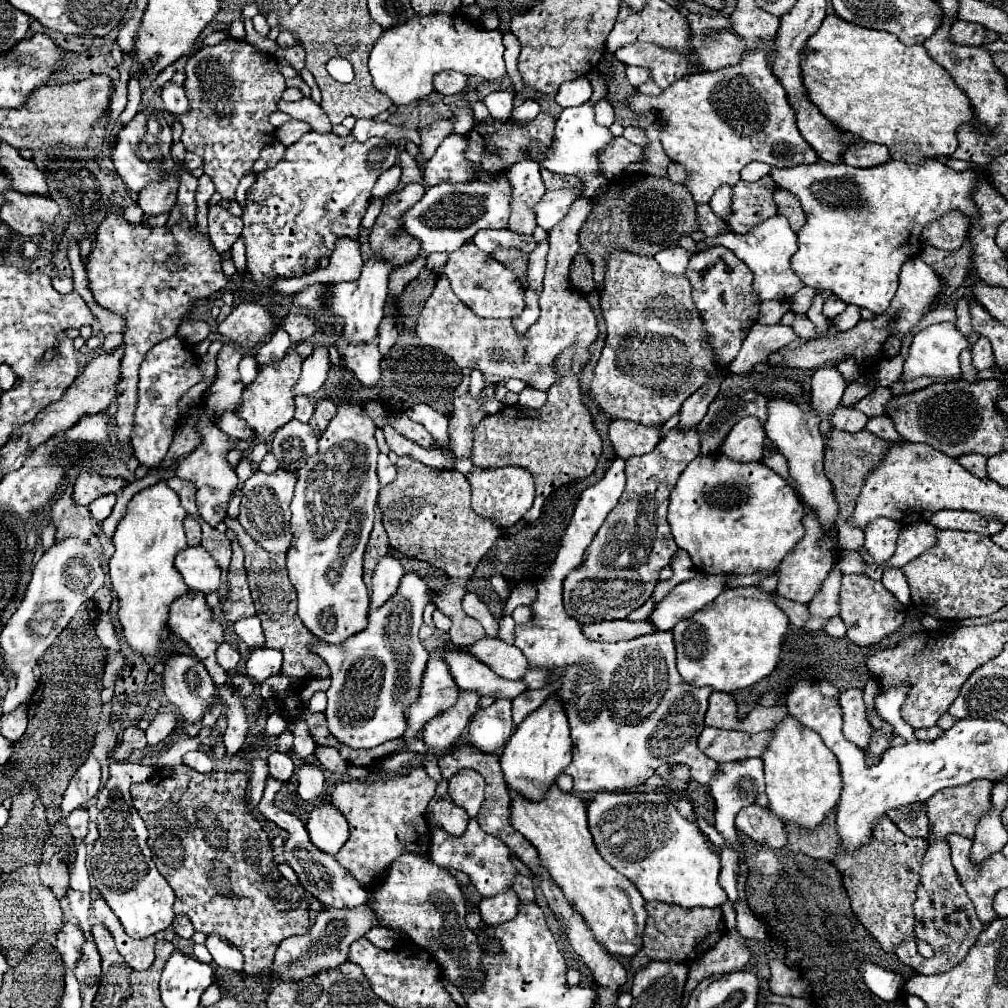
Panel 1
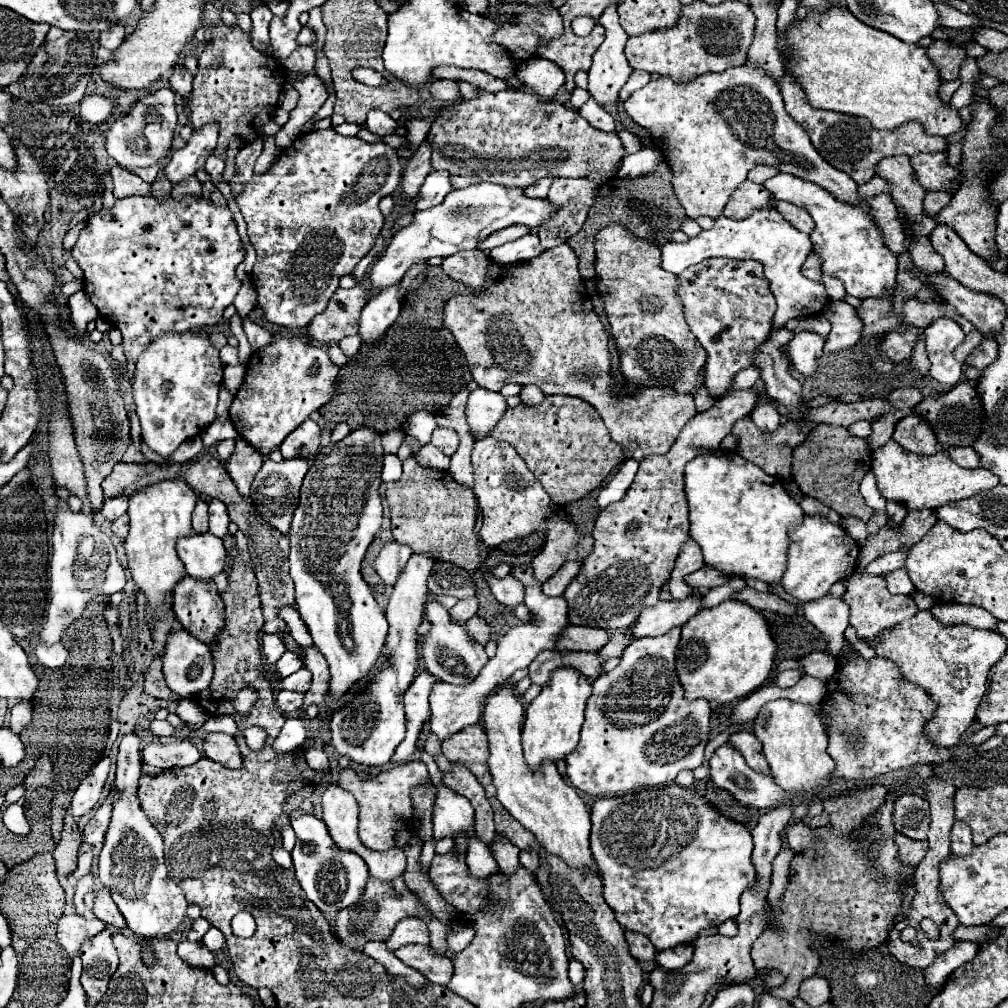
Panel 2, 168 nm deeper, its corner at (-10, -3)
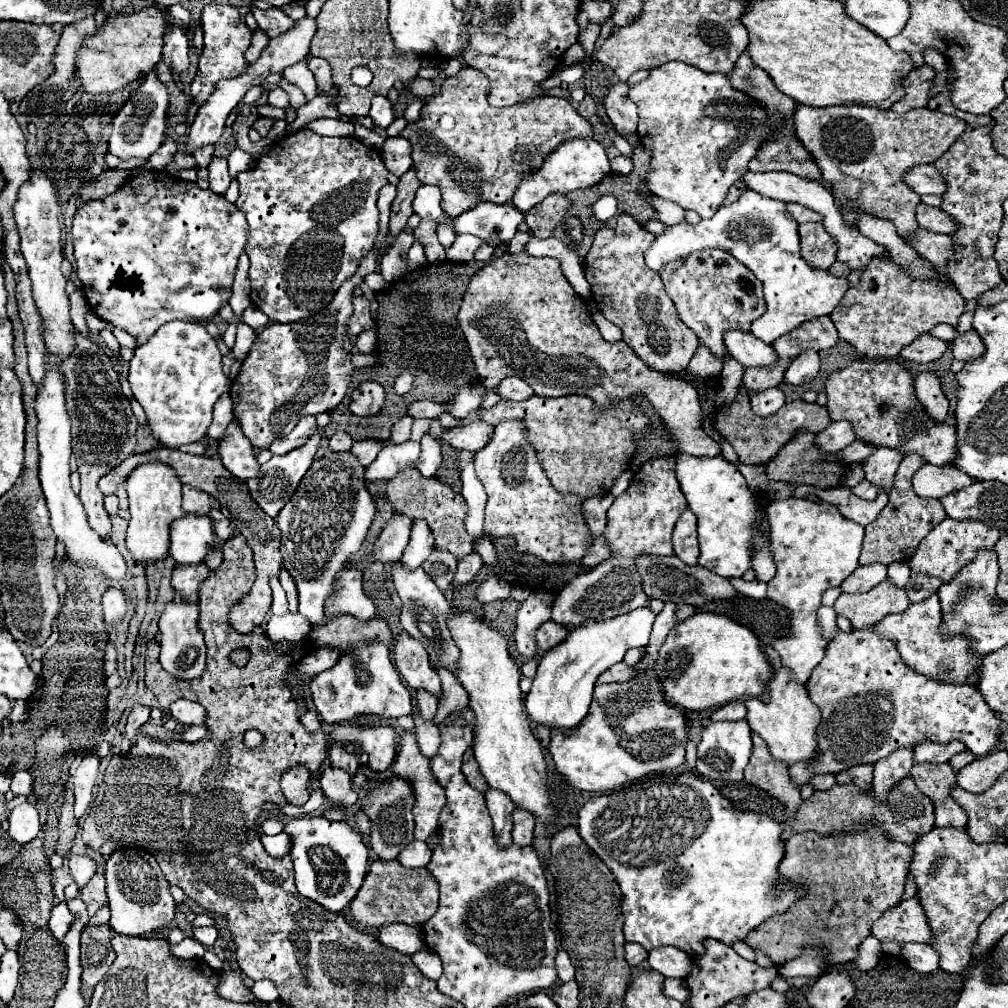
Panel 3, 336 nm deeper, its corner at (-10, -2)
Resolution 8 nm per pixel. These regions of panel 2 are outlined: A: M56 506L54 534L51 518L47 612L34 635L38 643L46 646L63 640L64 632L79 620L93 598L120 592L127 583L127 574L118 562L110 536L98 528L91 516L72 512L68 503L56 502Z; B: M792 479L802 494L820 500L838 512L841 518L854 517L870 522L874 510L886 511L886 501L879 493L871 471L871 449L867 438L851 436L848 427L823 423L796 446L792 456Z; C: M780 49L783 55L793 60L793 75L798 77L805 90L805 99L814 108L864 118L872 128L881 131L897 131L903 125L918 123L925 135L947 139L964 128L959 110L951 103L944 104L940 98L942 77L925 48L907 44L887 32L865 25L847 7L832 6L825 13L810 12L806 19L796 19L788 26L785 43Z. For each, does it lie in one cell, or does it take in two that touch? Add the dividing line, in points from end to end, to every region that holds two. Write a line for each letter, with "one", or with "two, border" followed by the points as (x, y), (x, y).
A: one
B: two, border (870, 471), (859, 483), (859, 492), (873, 510)
C: one

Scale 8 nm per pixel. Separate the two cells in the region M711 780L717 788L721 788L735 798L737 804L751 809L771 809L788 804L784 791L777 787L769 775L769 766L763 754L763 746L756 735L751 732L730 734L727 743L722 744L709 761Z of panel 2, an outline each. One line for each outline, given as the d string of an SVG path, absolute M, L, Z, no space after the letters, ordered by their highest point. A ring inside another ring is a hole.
M741 731L730 734L727 743L742 754L746 765L750 766L752 770L763 772L763 774L769 774L769 766L763 754L762 743L756 738L753 731Z
M728 743L722 744L709 761L710 775L708 780L711 780L717 788L721 788L731 794L735 798L737 804L749 807L751 809L771 809L788 804L787 796L784 791L777 787L772 779L772 775L763 774L757 770L752 770L746 765L744 757L738 750Z

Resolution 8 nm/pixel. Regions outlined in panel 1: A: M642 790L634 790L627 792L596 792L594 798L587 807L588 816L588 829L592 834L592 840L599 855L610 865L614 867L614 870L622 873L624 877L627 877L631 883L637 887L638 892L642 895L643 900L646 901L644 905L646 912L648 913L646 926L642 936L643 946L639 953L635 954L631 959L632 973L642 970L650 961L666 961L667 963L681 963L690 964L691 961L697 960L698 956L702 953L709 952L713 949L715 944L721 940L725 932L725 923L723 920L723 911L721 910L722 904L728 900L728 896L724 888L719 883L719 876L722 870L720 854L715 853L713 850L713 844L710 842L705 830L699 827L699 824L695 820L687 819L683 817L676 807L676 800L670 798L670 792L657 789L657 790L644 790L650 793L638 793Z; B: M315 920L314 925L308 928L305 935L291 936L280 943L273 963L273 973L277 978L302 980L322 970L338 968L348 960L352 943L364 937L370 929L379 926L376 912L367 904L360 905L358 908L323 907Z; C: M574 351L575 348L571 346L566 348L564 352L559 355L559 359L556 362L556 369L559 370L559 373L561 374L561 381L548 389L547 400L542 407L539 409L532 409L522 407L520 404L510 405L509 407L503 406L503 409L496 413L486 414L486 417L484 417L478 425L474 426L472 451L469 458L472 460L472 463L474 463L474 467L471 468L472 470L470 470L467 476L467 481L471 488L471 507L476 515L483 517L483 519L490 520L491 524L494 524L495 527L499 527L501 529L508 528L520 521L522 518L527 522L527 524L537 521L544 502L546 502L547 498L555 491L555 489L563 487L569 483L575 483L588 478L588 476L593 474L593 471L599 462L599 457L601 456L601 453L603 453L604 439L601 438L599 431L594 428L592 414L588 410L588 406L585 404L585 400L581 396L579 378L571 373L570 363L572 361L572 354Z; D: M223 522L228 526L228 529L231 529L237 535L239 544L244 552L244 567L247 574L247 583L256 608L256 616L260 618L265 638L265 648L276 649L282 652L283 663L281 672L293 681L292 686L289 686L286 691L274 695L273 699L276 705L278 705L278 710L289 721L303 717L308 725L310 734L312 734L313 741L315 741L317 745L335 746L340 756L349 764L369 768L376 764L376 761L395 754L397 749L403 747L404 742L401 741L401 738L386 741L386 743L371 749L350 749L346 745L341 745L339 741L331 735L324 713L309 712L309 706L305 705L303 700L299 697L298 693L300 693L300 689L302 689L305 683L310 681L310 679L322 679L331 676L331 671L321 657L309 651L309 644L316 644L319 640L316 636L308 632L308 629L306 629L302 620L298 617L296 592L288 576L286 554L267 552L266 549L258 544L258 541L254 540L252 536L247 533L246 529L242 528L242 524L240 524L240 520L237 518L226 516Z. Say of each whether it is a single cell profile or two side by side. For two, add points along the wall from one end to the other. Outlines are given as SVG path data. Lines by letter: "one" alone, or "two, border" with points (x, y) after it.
A: two, border (646, 902), (660, 901), (686, 907), (720, 907)
B: one
C: two, border (474, 466), (509, 464), (527, 470), (533, 478), (534, 497), (523, 518)
D: one

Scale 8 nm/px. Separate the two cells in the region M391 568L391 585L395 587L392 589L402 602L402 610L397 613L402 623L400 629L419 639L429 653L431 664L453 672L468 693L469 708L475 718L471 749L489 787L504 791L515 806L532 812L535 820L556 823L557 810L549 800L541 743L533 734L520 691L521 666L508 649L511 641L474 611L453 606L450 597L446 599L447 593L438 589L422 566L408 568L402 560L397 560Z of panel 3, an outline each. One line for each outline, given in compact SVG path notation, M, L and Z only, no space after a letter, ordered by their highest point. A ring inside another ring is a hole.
M397 560L392 562L391 568L391 585L394 584L395 587L392 589L402 602L402 610L397 613L397 616L400 616L400 623L402 623L402 626L399 626L400 629L424 644L433 666L444 667L454 673L460 652L457 650L456 643L453 642L445 623L452 606L450 597L446 599L447 593L438 589L436 583L432 581L422 566L408 568L402 564L402 560Z
M453 605L445 623L460 652L454 674L468 693L469 708L472 708L475 718L471 749L480 771L489 787L504 791L515 806L532 812L535 820L544 824L556 823L557 810L549 800L541 743L533 734L533 725L525 710L525 698L520 691L521 666L508 649L511 641L474 611Z

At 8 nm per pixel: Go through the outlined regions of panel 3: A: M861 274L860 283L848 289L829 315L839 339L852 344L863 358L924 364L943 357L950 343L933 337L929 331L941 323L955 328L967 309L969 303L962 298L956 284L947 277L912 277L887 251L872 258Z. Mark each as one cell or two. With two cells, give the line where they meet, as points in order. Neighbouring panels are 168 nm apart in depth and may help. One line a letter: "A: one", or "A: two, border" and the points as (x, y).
A: two, border (928, 332), (920, 334), (910, 342), (899, 353), (899, 358)

